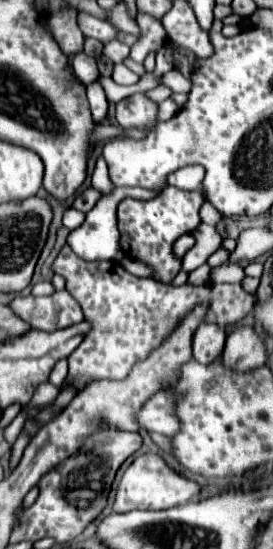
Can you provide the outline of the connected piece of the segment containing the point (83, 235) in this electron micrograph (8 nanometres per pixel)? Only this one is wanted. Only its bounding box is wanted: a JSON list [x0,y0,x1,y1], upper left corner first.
[68,188,156,262]

